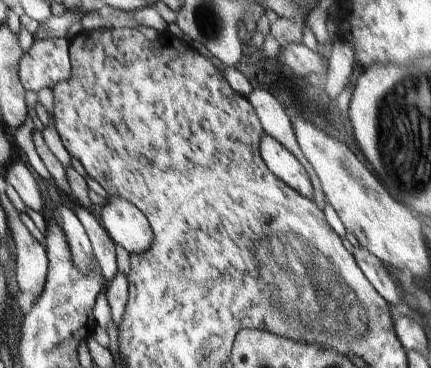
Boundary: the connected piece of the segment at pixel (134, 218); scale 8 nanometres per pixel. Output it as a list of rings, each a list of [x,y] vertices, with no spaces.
[[[109,196],[108,202],[98,208],[100,220],[115,244],[130,254],[144,254],[154,242],[149,220],[134,204],[124,198]]]

